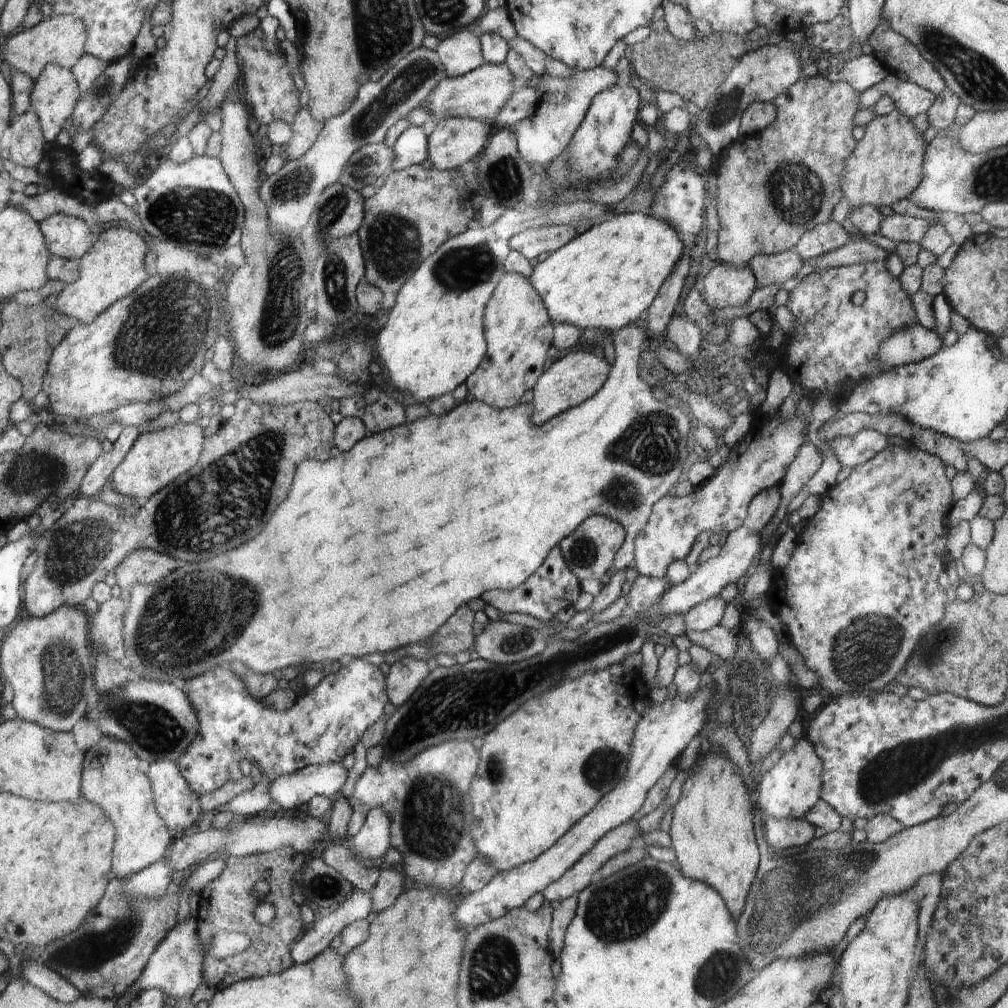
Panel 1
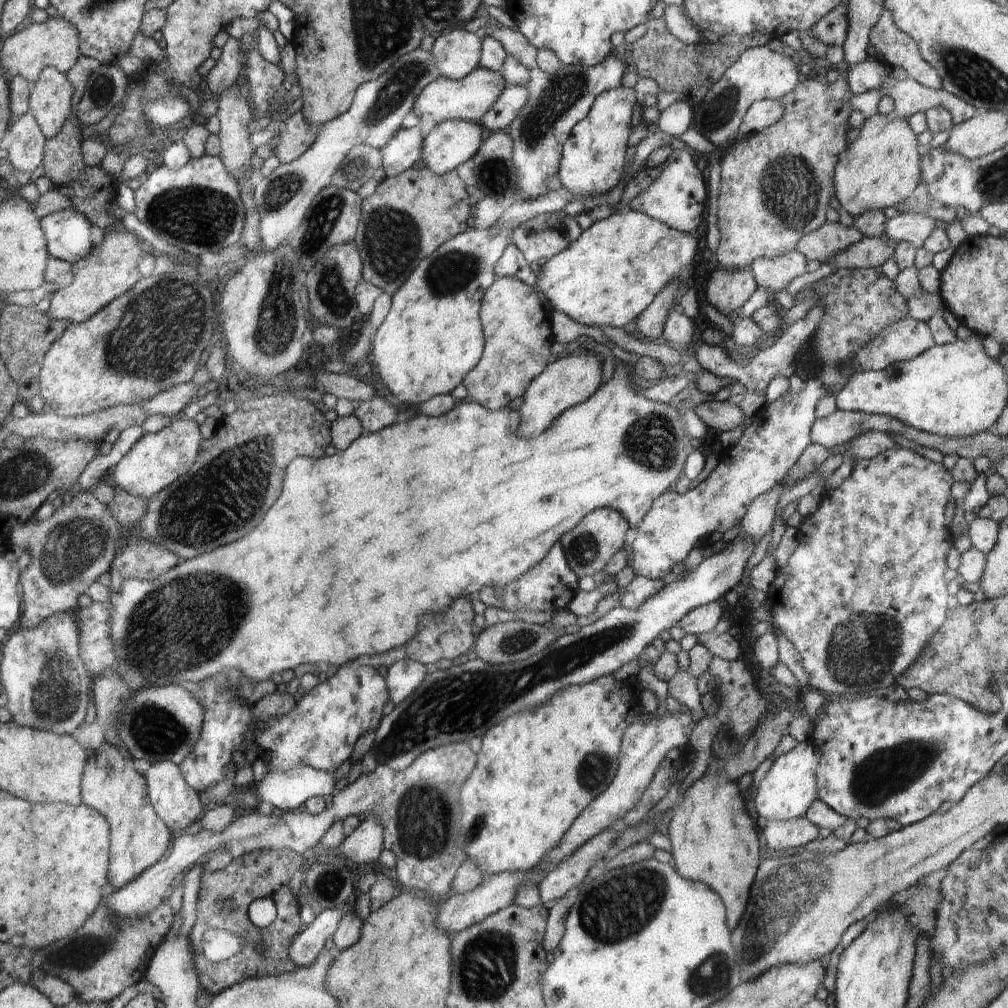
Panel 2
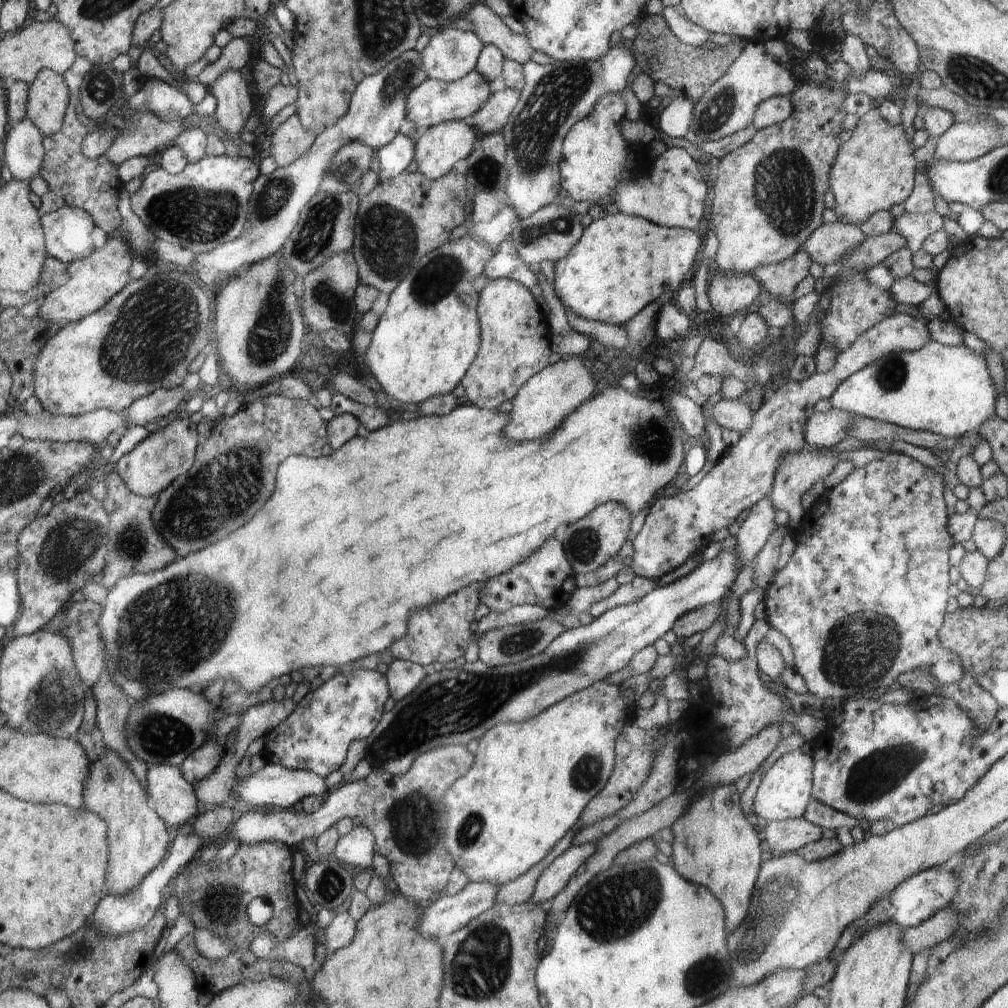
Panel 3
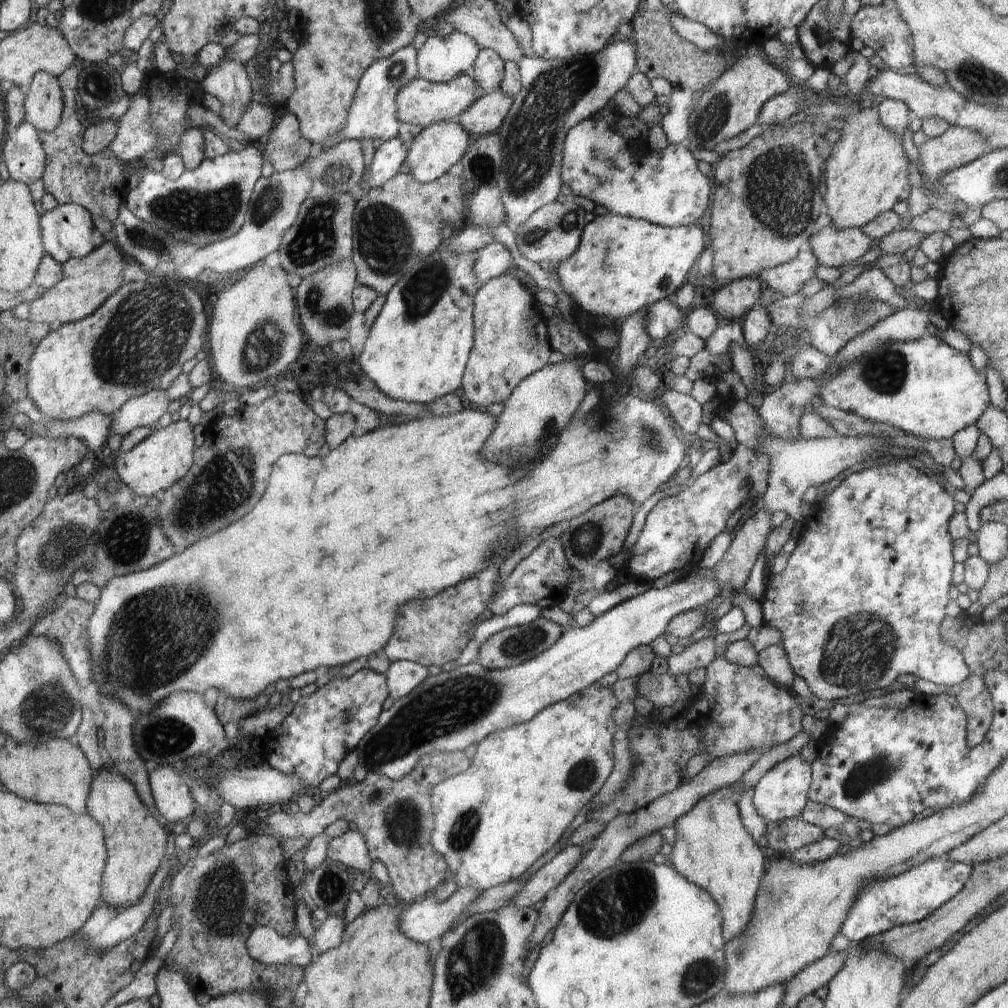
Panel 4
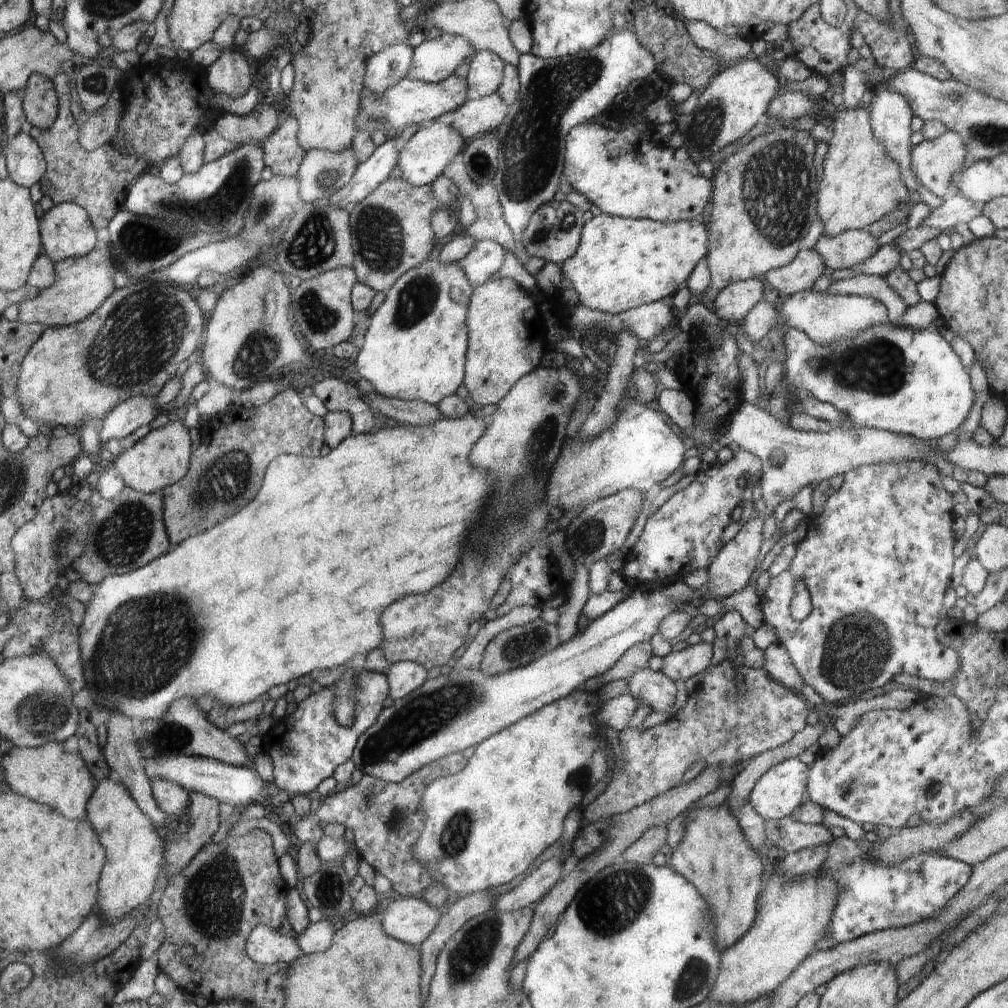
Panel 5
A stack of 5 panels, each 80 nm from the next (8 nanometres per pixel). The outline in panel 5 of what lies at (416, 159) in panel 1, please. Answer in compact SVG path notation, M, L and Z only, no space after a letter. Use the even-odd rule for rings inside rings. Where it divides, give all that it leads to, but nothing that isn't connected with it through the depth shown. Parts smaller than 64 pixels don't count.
M396 138L386 139L382 145L375 148L368 160L358 165L348 184L329 198L333 205L350 209L388 179L390 170L398 165L399 151L396 149L395 140Z

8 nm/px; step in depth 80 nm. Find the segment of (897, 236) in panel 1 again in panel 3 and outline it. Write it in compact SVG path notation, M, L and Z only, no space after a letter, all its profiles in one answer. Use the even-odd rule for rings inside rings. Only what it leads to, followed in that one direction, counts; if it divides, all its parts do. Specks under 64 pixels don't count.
M936 211L926 214L905 213L894 219L892 230L905 238L906 246L914 254L921 249L922 243L925 238L928 238L928 235L943 228L945 221L944 217Z

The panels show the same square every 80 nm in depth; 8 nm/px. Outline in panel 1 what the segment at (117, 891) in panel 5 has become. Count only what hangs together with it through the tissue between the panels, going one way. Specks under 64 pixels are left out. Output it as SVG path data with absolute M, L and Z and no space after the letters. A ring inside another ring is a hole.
M103 735L90 750L82 763L82 796L102 804L106 816L118 824L118 848L114 848L114 874L124 878L132 872L144 870L152 862L160 861L168 850L172 838L166 823L155 807L153 790L148 775L138 768L137 754L129 744Z

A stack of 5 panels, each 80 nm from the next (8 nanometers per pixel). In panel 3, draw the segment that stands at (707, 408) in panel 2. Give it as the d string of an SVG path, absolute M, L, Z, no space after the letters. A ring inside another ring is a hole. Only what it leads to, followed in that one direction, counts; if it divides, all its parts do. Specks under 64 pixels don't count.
M723 399L720 404L710 408L708 416L711 416L719 426L723 425L728 430L738 430L741 436L743 432L748 430L749 424L753 419L752 410L750 410L748 404L744 400L739 399Z

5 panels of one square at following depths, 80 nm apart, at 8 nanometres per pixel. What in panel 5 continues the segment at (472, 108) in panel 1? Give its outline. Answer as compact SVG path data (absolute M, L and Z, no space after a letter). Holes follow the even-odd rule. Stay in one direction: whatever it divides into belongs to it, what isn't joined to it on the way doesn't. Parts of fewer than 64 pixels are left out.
M450 75L443 81L437 83L427 83L421 80L412 80L409 77L402 79L392 89L376 97L366 88L362 96L362 110L373 119L381 120L386 128L402 129L402 126L410 125L410 116L418 122L424 120L434 120L446 112L451 112L454 108L461 108L468 98L469 85L463 77Z

